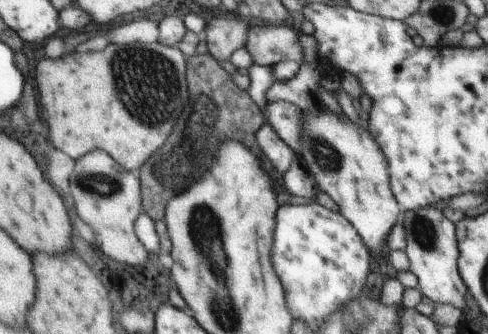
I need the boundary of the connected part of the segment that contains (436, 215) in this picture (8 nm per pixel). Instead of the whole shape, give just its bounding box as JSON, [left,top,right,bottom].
[401,205,469,309]

